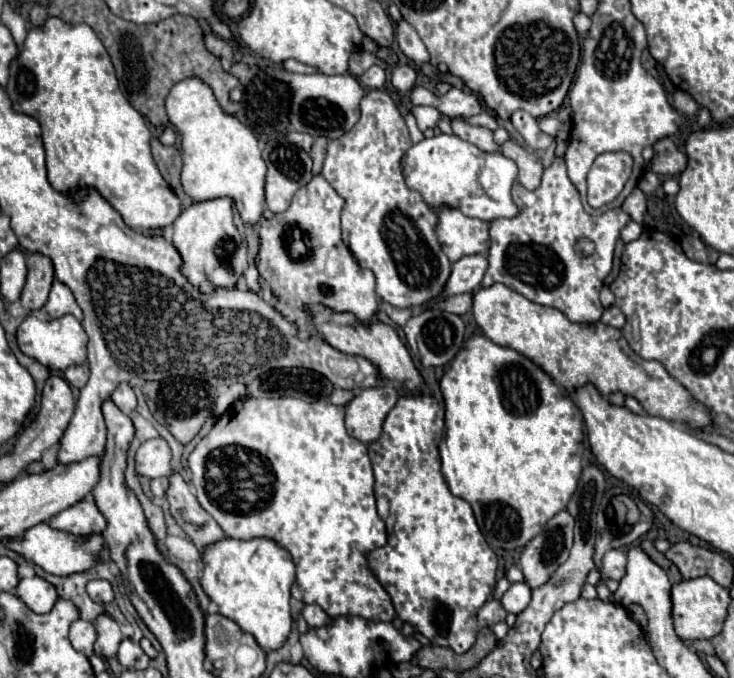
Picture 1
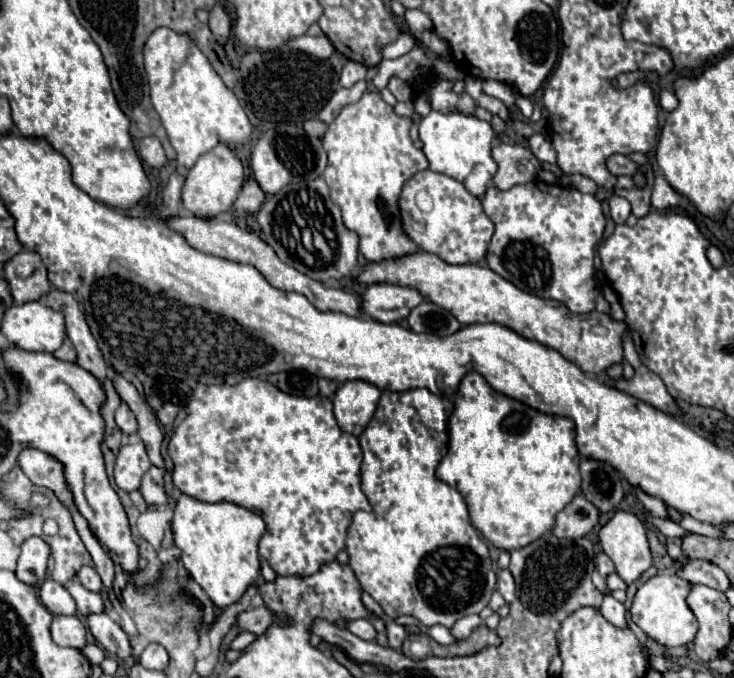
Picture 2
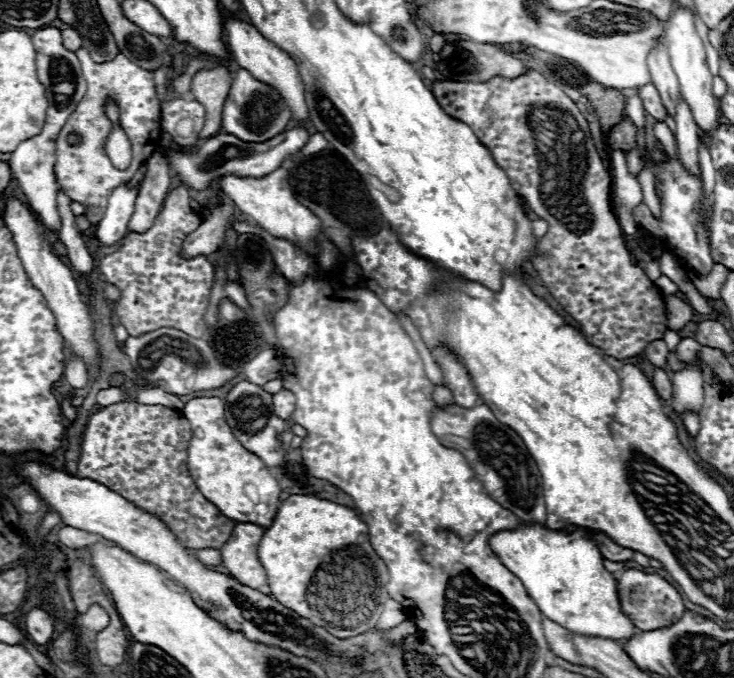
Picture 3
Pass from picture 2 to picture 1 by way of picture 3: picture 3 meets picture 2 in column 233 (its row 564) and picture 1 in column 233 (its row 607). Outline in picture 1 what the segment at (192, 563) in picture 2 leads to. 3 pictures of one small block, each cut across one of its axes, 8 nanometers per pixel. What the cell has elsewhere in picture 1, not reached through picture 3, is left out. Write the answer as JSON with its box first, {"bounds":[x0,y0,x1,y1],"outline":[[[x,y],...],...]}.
{"bounds":[200,538,296,652],"outline":[[[222,538],[204,548],[202,564],[200,584],[208,598],[218,604],[220,614],[250,632],[266,652],[280,648],[292,628],[290,586],[296,580],[288,550],[270,538]]]}

